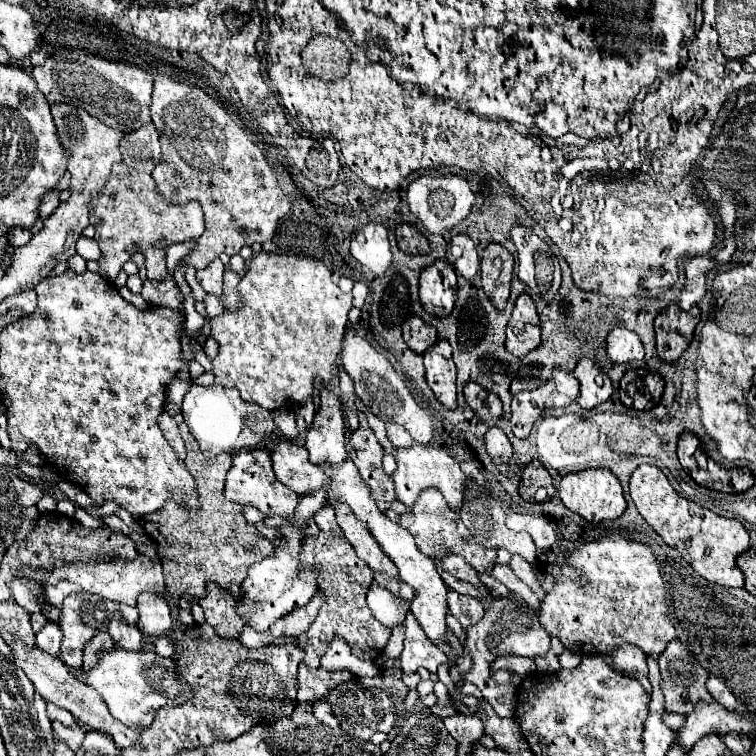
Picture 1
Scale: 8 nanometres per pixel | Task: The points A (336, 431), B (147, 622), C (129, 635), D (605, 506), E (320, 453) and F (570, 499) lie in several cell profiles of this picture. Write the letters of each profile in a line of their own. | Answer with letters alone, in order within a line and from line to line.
A E
B
C
D F

